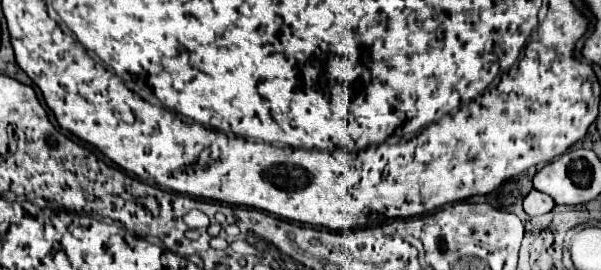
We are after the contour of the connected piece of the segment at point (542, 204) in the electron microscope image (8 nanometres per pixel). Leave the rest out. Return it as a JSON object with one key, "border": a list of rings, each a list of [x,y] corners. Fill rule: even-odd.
{"border":[[[532,189],[526,197],[524,197],[524,211],[528,215],[544,215],[548,211],[552,211],[554,207],[554,201],[550,195],[544,195],[536,189]]]}

